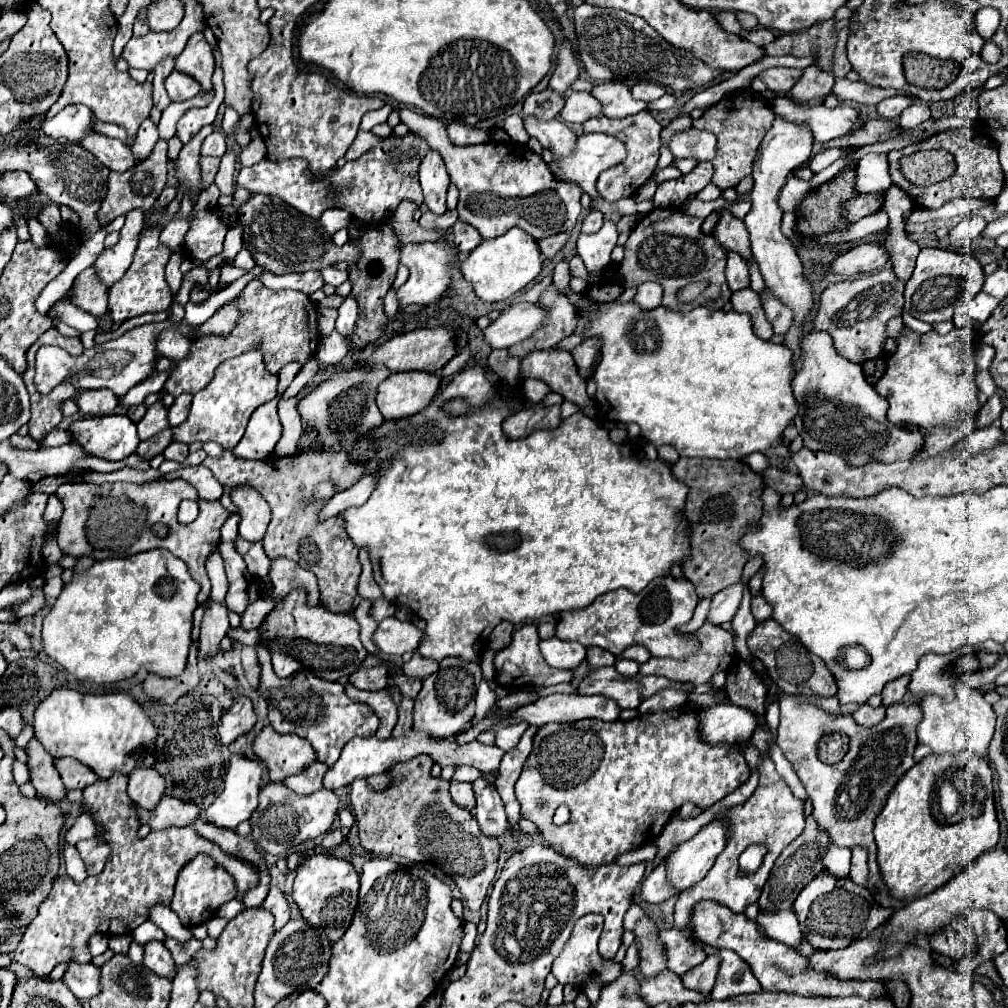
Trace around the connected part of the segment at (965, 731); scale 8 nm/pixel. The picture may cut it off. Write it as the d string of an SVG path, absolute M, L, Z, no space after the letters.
M956 684L956 696L952 702L942 702L936 696L926 696L922 706L922 722L920 722L920 744L932 748L932 754L952 754L972 750L976 756L986 756L988 744L994 734L996 714L992 706L982 698L980 690L972 690L968 684Z

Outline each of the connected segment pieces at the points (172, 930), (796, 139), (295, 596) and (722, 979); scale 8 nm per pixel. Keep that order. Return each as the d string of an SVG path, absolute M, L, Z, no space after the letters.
M156 904L150 910L149 919L161 928L167 937L176 939L180 944L186 944L190 940L190 930L182 926L170 906Z
M776 116L772 128L766 132L754 158L754 166L752 166L754 186L750 190L752 208L744 218L746 230L750 234L750 244L752 244L752 258L760 264L760 272L764 276L766 286L770 286L774 296L784 300L794 310L794 320L798 324L804 322L806 314L812 308L812 288L810 282L804 278L802 262L792 242L780 232L782 212L778 206L778 192L786 184L788 174L792 174L792 170L804 164L810 156L812 156L812 136L808 136L804 128L796 124L784 124L784 120Z
M264 582L264 598L274 600L276 608L268 612L266 620L258 628L258 646L270 650L274 672L280 678L288 678L300 670L308 670L324 680L338 680L348 678L358 670L368 652L360 642L360 624L352 614L330 612L324 604L312 606L304 588L294 588L284 598L280 598L276 596L274 586Z
M708 946L708 954L718 954L722 958L720 970L716 976L716 984L710 992L712 1000L724 1000L736 994L750 994L750 992L760 992L762 986L752 976L752 970L744 960L740 960L734 952L728 950L714 950Z

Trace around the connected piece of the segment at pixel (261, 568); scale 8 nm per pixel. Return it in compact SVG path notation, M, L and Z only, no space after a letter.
M254 542L250 552L244 556L244 560L246 560L246 566L248 566L250 574L254 574L260 580L270 582L270 578L268 578L268 556L262 550L262 542Z

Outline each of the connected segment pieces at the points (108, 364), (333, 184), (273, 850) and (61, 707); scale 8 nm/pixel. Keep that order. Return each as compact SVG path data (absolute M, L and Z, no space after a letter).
M170 318L164 322L152 322L138 326L134 330L128 330L124 336L114 338L110 342L98 344L90 350L84 350L82 356L74 358L62 348L56 346L42 346L36 352L36 388L42 394L48 394L60 380L72 380L76 390L96 390L96 388L110 388L118 398L122 398L130 388L140 384L142 380L150 378L156 372L156 360L158 360L158 350L156 342L158 336L166 330L176 326Z
M412 134L404 138L388 136L384 144L376 146L374 152L364 154L354 162L346 162L342 168L334 168L328 180L312 180L308 176L308 164L304 160L284 160L284 162L270 162L262 160L250 168L242 168L238 172L238 186L246 188L250 194L264 194L264 196L278 196L292 208L320 218L326 208L342 206L354 218L358 218L366 226L378 226L384 222L386 212L396 210L400 200L408 198L416 204L422 204L422 188L418 184L418 166L424 154L430 150L426 140L416 138Z
M270 782L260 792L260 804L252 814L252 838L268 854L279 855L308 838L326 834L340 808L340 798L332 790L318 790L308 796L296 796L284 784Z
M54 688L34 712L34 738L54 758L74 758L106 780L112 772L128 774L132 768L154 764L156 728L144 710L122 692L80 694L70 688Z

